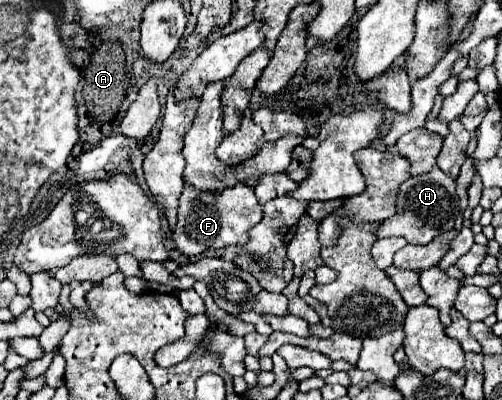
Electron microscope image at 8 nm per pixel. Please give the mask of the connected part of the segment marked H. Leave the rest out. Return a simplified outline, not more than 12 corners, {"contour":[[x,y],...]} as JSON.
{"contour":[[440,167],[410,177],[376,237],[428,245],[454,229],[456,181]]}

